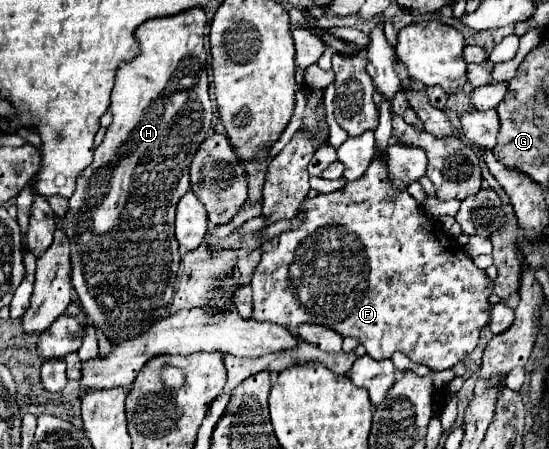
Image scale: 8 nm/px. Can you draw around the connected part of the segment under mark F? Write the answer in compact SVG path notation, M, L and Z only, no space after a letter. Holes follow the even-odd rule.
M375 154L371 166L367 168L365 176L357 182L347 182L345 188L331 192L331 194L319 194L315 198L307 198L303 200L303 206L307 208L305 220L297 230L287 230L283 234L279 234L277 238L273 238L271 242L265 242L263 248L263 258L259 262L259 266L255 268L253 280L251 280L251 290L253 290L253 314L251 320L257 322L275 322L287 330L295 330L301 324L321 324L327 328L333 328L335 332L339 332L343 338L351 336L357 338L367 354L375 360L381 358L391 358L393 352L403 352L405 356L409 356L413 362L417 364L425 364L431 370L447 370L453 368L457 362L461 362L463 358L467 358L479 340L479 332L481 328L487 324L489 320L489 294L493 292L493 280L485 274L485 270L477 268L473 264L473 260L463 252L463 248L457 244L455 238L447 236L445 230L441 230L439 222L429 220L425 214L421 214L421 208L417 204L417 200L409 194L409 192L393 192L393 186L389 186L389 166L385 164L385 154ZM365 230L377 230L375 240L373 236L369 240L365 240Z

